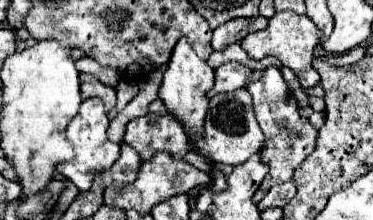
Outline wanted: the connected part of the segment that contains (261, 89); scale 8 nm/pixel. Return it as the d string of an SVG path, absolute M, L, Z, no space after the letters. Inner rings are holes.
M268 67L264 71L264 77L260 81L256 81L256 83L250 83L246 89L250 91L250 95L254 99L256 119L260 123L260 129L266 135L266 145L260 151L260 157L262 157L262 163L266 163L269 167L269 173L263 182L269 183L262 183L260 189L254 193L254 201L258 203L270 191L272 185L286 183L286 181L292 179L292 175L298 169L298 165L314 151L318 131L308 123L308 119L300 117L298 105L290 97L288 85L286 85L282 73L276 67ZM274 179L278 179L278 181L274 181Z

